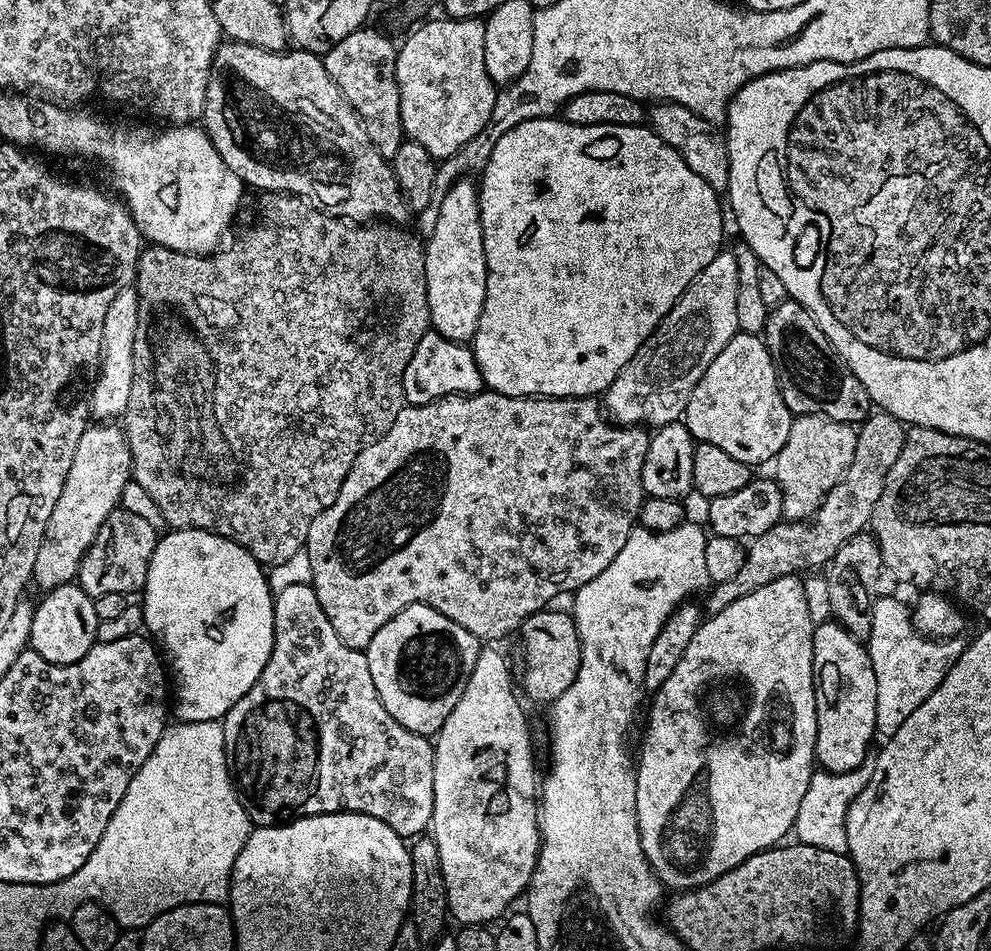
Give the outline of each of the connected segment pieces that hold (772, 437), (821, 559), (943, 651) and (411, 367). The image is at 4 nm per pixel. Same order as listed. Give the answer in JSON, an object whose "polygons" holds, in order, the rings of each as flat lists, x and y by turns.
{"polygons":[[[737,331,726,346,706,366,702,378,694,386,690,398,684,407,682,423,688,428,693,441,710,446,719,446,730,458,738,458,738,462,746,462,749,466,775,461,776,456,786,446,786,438,790,438,790,426,794,414,786,406,780,393,780,383,776,377,776,364,768,347,764,345,759,335,750,332]],[[876,410,869,414,864,423,859,425,854,458,846,474,836,487,829,490,816,513,807,522,790,520,775,524,766,530,766,534,751,541,744,554,742,570,707,593,708,601,703,601,703,611,708,614,720,612,774,579,803,574,807,568,823,569,845,542,869,527,874,506,878,506,878,498,882,498,886,474,890,474,890,466,894,466,894,462,898,462,898,454,902,454,905,435,905,425,890,413]],[[896,596,873,599,870,619,866,647,874,666,874,678,878,678,876,730,881,737,887,738,895,734,898,726,902,726,934,690,938,690,950,666,954,666,964,652,966,640,963,635,950,636,946,640,923,636,912,626,909,605,904,605]],[[431,330,418,342,404,375,404,398,408,404,429,404,444,396,474,396,484,387,471,347,456,344]]]}

